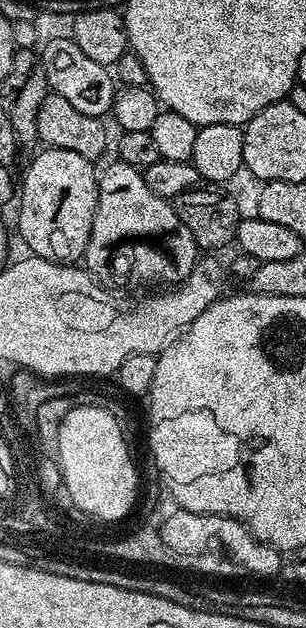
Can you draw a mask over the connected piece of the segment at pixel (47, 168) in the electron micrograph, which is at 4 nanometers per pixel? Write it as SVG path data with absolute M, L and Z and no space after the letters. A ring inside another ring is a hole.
M47 147L43 152L32 161L24 173L21 175L21 190L17 195L17 204L19 203L19 235L27 242L27 251L32 255L39 255L42 259L51 259L54 263L70 264L72 261L79 261L84 258L89 233L93 229L93 217L95 216L95 202L99 196L97 190L97 171L94 171L92 160L81 157L81 153L69 153L69 149L57 149L56 147Z

